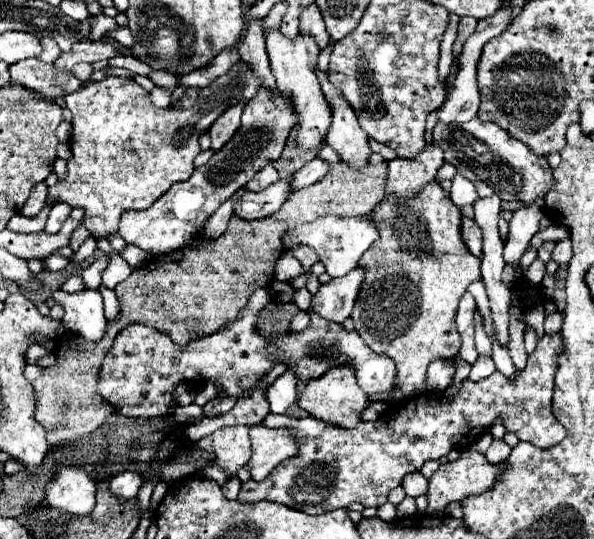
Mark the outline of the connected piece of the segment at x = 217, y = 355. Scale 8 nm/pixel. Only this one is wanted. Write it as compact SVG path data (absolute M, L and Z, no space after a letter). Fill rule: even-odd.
M256 290L248 304L246 310L242 310L238 314L236 320L228 322L224 328L220 328L218 332L192 340L186 346L178 346L172 342L172 338L168 334L162 334L160 330L152 328L152 326L144 326L144 324L130 324L126 326L114 340L112 348L108 350L102 368L100 368L100 378L98 378L98 394L110 402L118 414L126 416L126 418L156 418L156 416L164 416L166 410L176 408L176 398L174 398L174 386L178 382L190 382L190 384L198 384L198 382L214 382L218 394L222 396L230 396L236 398L234 408L226 414L211 418L203 416L198 421L190 423L185 428L185 434L192 442L197 442L202 437L210 435L210 433L224 428L224 426L236 426L236 424L246 424L246 426L256 426L262 422L262 418L266 418L270 414L270 404L266 400L266 388L262 386L262 378L266 378L266 374L272 370L272 366L276 366L278 362L288 364L288 372L292 372L298 380L308 382L312 378L324 376L328 370L336 368L336 366L354 366L356 372L356 380L358 386L368 394L380 394L380 392L392 392L394 388L394 362L382 354L372 352L364 340L358 336L356 330L346 330L342 324L336 322L328 322L324 318L318 318L318 314L310 314L310 324L308 328L304 328L302 332L288 332L282 334L278 338L274 338L272 342L266 342L258 332L256 332L256 320L258 320L258 312L260 312L260 292L264 290ZM246 390L252 390L248 396L244 396Z

